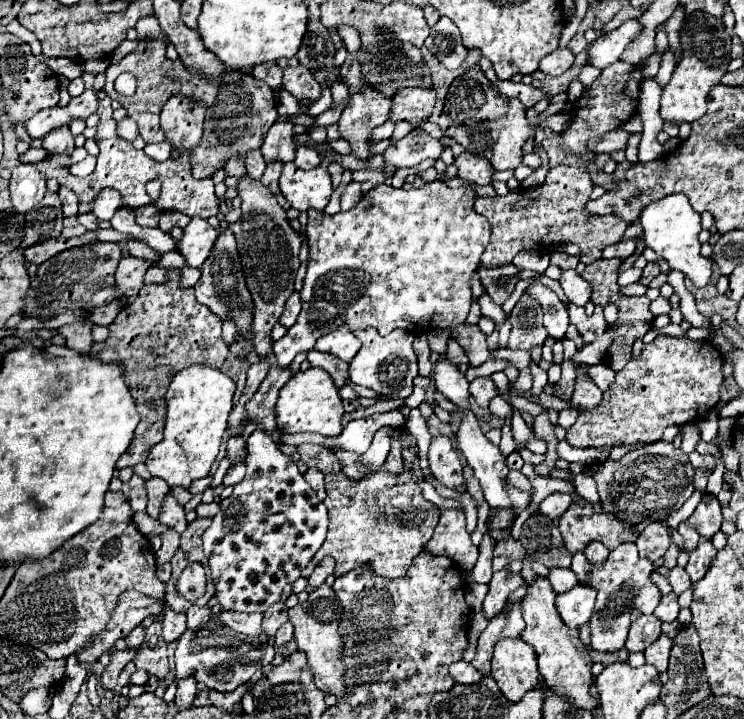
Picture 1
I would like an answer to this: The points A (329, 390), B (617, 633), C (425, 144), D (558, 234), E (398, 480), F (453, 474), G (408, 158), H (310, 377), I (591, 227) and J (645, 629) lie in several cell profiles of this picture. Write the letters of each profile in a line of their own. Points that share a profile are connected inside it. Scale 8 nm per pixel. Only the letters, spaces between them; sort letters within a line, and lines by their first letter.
A H
B
C G
D I
E
F
J

